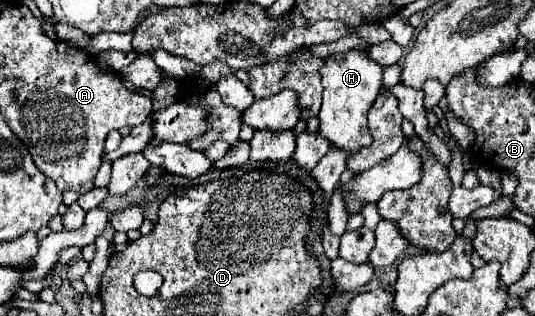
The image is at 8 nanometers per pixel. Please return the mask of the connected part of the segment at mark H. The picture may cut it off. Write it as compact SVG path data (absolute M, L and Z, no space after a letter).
M353 48L327 56L319 72L323 78L323 104L319 110L321 136L325 136L333 146L347 152L369 146L373 138L367 128L367 112L381 92L383 68L369 58L369 48Z

